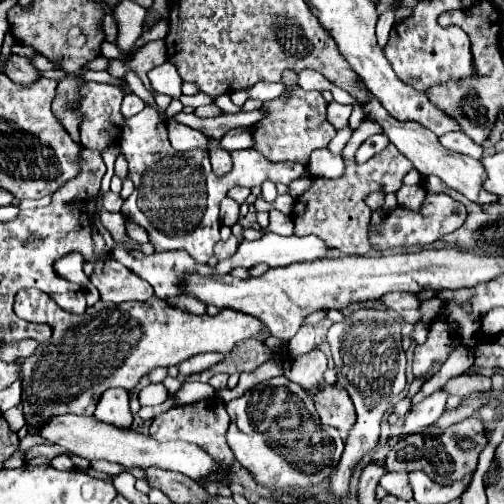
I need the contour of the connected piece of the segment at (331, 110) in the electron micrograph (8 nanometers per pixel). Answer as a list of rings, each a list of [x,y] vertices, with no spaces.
[[[333,101],[333,103],[327,105],[327,117],[333,123],[333,127],[337,127],[337,129],[341,129],[341,127],[347,125],[351,111],[353,111],[353,105],[341,105],[337,101]]]

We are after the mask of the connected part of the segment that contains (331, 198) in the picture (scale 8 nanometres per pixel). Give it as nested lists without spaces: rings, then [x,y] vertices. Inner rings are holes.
[[[389,143],[381,153],[371,157],[363,165],[347,165],[339,179],[315,177],[309,191],[299,195],[293,205],[293,225],[295,235],[317,235],[325,241],[329,249],[343,251],[343,255],[365,255],[371,251],[367,225],[371,221],[371,209],[365,205],[365,197],[371,193],[397,193],[403,185],[403,177],[413,169],[411,161]],[[303,203],[303,207],[299,207]]]

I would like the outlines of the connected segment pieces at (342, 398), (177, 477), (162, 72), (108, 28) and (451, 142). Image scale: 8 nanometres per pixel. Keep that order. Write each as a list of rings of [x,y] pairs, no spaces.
[[[325,385],[313,395],[317,413],[325,425],[349,431],[355,423],[355,409],[349,393],[339,385]]]
[[[149,467],[145,471],[149,485],[161,489],[173,503],[209,503],[213,499],[213,495],[205,487],[181,473],[155,467]]]
[[[169,61],[157,65],[155,69],[151,69],[149,73],[149,81],[151,81],[151,87],[153,91],[157,93],[165,93],[173,99],[179,99],[181,97],[181,77],[177,73],[177,67],[173,67]]]
[[[112,12],[110,14],[106,14],[103,18],[103,32],[106,36],[106,41],[109,41],[111,43],[115,43],[117,35],[118,35],[118,29],[117,29],[117,23],[113,17]]]
[[[453,131],[453,133],[447,133],[443,137],[439,137],[441,145],[447,147],[449,151],[455,151],[455,153],[465,153],[465,155],[471,155],[473,159],[479,159],[481,153],[483,153],[483,147],[481,145],[475,145],[473,139],[469,139],[465,133],[461,131]]]

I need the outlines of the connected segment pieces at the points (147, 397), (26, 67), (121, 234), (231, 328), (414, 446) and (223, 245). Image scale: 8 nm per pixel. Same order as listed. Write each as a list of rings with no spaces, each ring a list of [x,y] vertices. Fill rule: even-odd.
[[[155,383],[155,385],[147,385],[145,389],[141,389],[139,393],[139,401],[141,405],[161,405],[165,403],[169,397],[167,389],[163,387],[163,383]]]
[[[9,55],[5,61],[5,75],[9,75],[19,85],[31,85],[39,79],[39,71],[29,63],[27,57]]]
[[[101,209],[101,223],[113,235],[115,241],[129,241],[129,237],[125,235],[125,219],[123,219],[123,215]]]
[[[21,289],[15,295],[15,313],[23,321],[49,323],[53,329],[51,339],[39,343],[35,355],[23,363],[21,407],[27,427],[33,433],[41,429],[41,423],[49,421],[49,417],[65,413],[93,415],[101,393],[109,387],[131,391],[139,379],[155,367],[179,365],[193,355],[209,351],[229,353],[235,343],[255,337],[263,327],[257,317],[245,313],[221,309],[215,317],[193,315],[159,297],[121,305],[99,299],[93,307],[87,307],[83,315],[75,315],[63,311],[41,289]],[[127,315],[137,323],[127,323]]]
[[[469,417],[457,425],[451,425],[449,429],[437,429],[429,427],[423,433],[407,435],[403,437],[387,455],[385,469],[387,471],[425,471],[429,479],[451,485],[453,481],[459,481],[467,473],[471,473],[477,467],[479,453],[487,445],[487,437],[483,433],[483,421],[477,417]]]
[[[231,235],[227,241],[219,241],[217,247],[215,247],[215,257],[217,257],[217,259],[227,259],[227,257],[231,257],[231,255],[237,251],[239,243],[241,243],[241,239],[237,239],[235,235]]]

